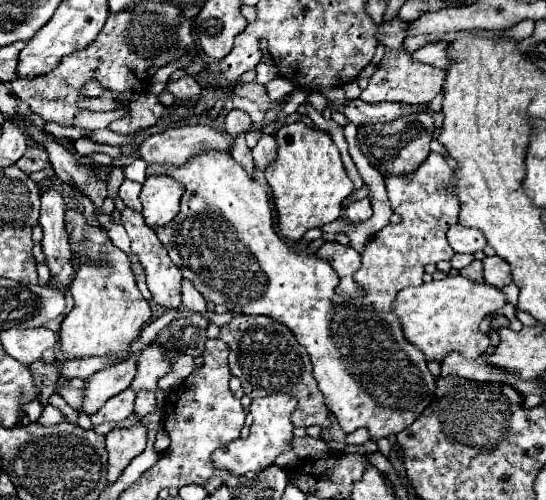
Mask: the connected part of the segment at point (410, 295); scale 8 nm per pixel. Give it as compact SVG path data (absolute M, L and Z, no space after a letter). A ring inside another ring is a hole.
M458 273L448 275L442 281L402 289L394 301L394 313L400 317L406 339L414 343L428 361L442 361L442 357L450 351L460 351L464 357L476 359L490 345L490 337L480 331L480 321L504 305L506 295L494 289L494 285L472 281Z

